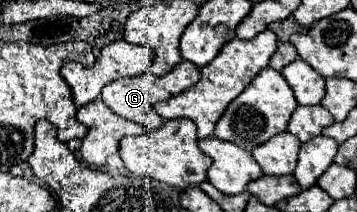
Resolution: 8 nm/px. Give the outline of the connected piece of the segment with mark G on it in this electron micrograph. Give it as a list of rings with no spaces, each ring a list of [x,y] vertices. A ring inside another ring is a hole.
[[[181,61],[179,65],[175,65],[175,69],[171,69],[167,75],[153,75],[153,73],[143,73],[139,77],[123,77],[119,81],[111,81],[103,91],[101,91],[101,101],[111,109],[115,111],[117,115],[121,115],[123,119],[129,119],[129,121],[135,121],[139,125],[143,125],[145,129],[157,129],[163,125],[161,117],[157,115],[155,111],[155,105],[159,101],[165,101],[189,87],[193,87],[197,81],[201,79],[201,71],[197,65],[193,65],[191,61]]]

